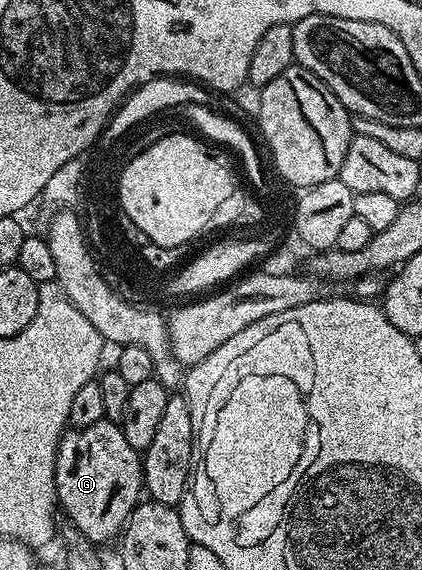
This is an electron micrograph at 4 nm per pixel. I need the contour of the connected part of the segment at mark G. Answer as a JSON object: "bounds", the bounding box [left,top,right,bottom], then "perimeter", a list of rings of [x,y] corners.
{"bounds":[56,417,143,545],"perimeter":[[[104,417],[92,425],[63,434],[56,453],[56,503],[61,514],[63,511],[70,518],[69,526],[76,528],[89,543],[103,545],[109,539],[117,540],[143,491],[140,453],[128,445],[117,422]]]}

